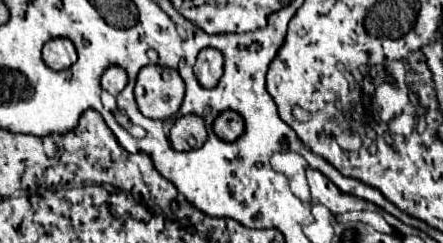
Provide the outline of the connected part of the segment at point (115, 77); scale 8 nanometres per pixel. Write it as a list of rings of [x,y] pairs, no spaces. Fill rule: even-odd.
[[[111,65],[101,77],[101,87],[105,91],[109,91],[111,95],[117,95],[119,91],[123,91],[125,85],[127,85],[127,73],[125,73],[125,69],[121,69],[117,65]]]

